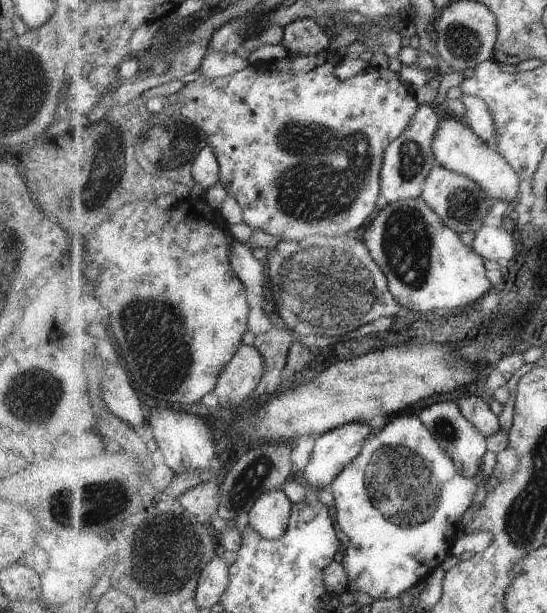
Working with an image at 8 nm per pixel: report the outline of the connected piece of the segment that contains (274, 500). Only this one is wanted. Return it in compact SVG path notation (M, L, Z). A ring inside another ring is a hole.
M272 489L252 507L250 525L266 539L279 539L288 531L292 511L292 501L283 489Z

